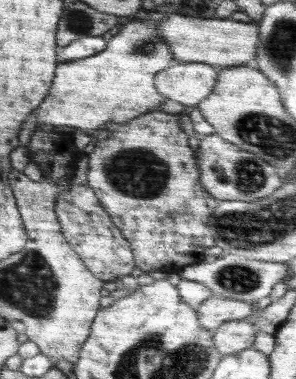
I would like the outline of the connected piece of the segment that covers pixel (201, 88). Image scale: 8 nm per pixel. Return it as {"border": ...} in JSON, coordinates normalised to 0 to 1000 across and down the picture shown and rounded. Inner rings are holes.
{"border":[[[588,161],[524,206],[541,251],[615,277],[666,282],[740,214],[740,182],[699,166]]]}

